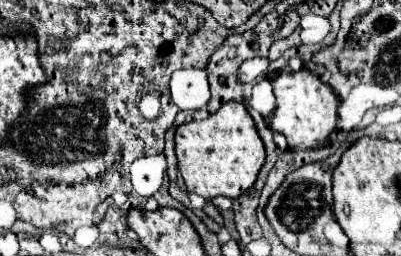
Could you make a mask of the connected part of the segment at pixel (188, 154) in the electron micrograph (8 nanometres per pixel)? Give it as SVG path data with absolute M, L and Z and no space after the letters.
M230 101L206 119L190 121L176 129L176 157L190 193L198 193L208 201L216 195L236 199L254 185L266 161L266 149L248 109Z

